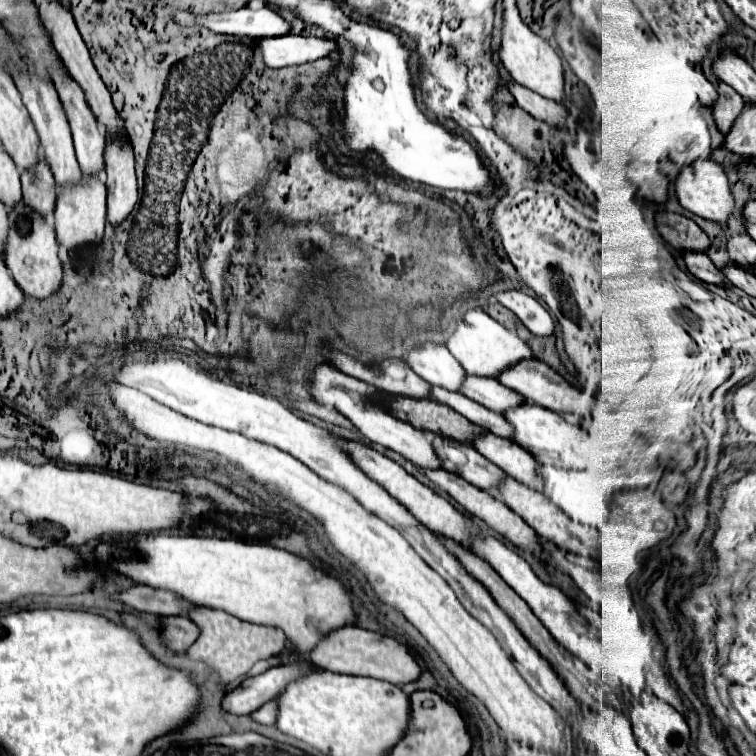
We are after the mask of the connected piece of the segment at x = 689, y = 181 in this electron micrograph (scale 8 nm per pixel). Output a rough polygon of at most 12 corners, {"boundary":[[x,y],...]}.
{"boundary":[[712,159],[684,167],[676,195],[684,209],[728,223],[734,195]]}

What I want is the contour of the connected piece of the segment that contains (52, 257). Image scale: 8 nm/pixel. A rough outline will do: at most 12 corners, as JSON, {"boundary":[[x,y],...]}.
{"boundary":[[24,205],[34,229],[10,229],[6,267],[26,295],[62,285],[54,227]]}

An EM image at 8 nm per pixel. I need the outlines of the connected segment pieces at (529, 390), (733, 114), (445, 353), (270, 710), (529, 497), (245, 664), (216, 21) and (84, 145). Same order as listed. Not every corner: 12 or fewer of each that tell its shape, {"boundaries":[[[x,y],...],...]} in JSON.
{"boundaries":[[[530,359],[498,381],[556,413],[584,417],[594,397]],[[718,83],[714,121],[722,133],[746,103],[726,83]],[[422,343],[406,363],[430,385],[462,391],[466,371],[444,345]],[[276,703],[262,705],[252,713],[258,723],[276,723]],[[508,477],[504,503],[544,541],[598,559],[596,543],[542,493]],[[198,607],[188,649],[228,687],[282,651],[280,629]],[[274,9],[220,15],[176,13],[180,25],[204,25],[238,37],[280,37],[292,25]],[[64,69],[54,81],[64,101],[84,177],[104,177],[106,137],[84,91]]]}

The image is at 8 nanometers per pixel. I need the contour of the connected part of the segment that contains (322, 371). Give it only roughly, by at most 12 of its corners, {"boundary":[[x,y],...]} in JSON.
{"boundary":[[330,365],[310,393],[364,439],[440,469],[428,431],[390,413],[388,395]]}

